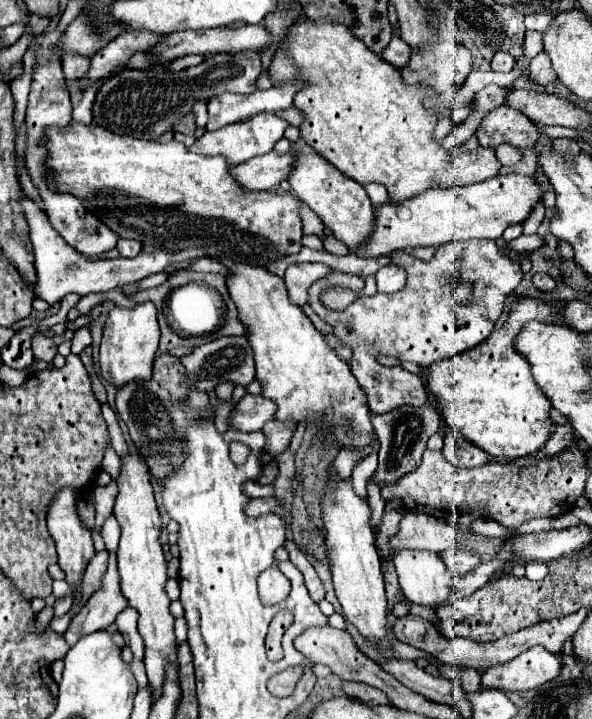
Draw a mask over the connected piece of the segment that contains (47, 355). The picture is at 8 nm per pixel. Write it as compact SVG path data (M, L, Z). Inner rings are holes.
M35 332L33 338L31 338L31 344L33 344L33 354L37 360L43 360L43 362L51 362L53 356L57 354L57 344L53 338L45 336L43 332Z

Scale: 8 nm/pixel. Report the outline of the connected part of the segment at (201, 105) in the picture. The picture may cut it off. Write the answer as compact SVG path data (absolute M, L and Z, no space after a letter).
M198 101L195 103L193 107L193 113L195 114L195 121L197 124L197 127L205 127L208 121L208 113L207 113L207 107L206 102L204 101Z

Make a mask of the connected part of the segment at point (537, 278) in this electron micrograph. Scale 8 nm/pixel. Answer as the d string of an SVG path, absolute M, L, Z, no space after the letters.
M539 272L539 274L533 276L533 284L535 284L541 292L553 292L553 290L555 290L555 280L553 280L549 274L543 274L543 272Z

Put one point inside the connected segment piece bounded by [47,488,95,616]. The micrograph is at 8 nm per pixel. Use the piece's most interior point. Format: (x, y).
(75, 548)

